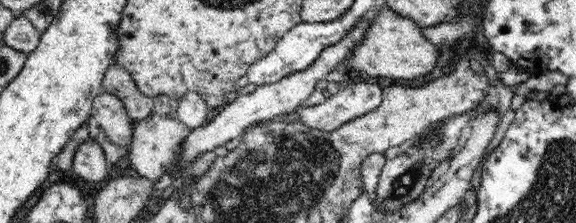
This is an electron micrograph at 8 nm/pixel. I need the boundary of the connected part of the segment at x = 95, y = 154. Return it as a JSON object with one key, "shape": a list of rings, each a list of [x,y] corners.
{"shape":[[[86,140],[73,157],[73,170],[86,181],[102,181],[110,173],[105,151],[97,141]]]}

